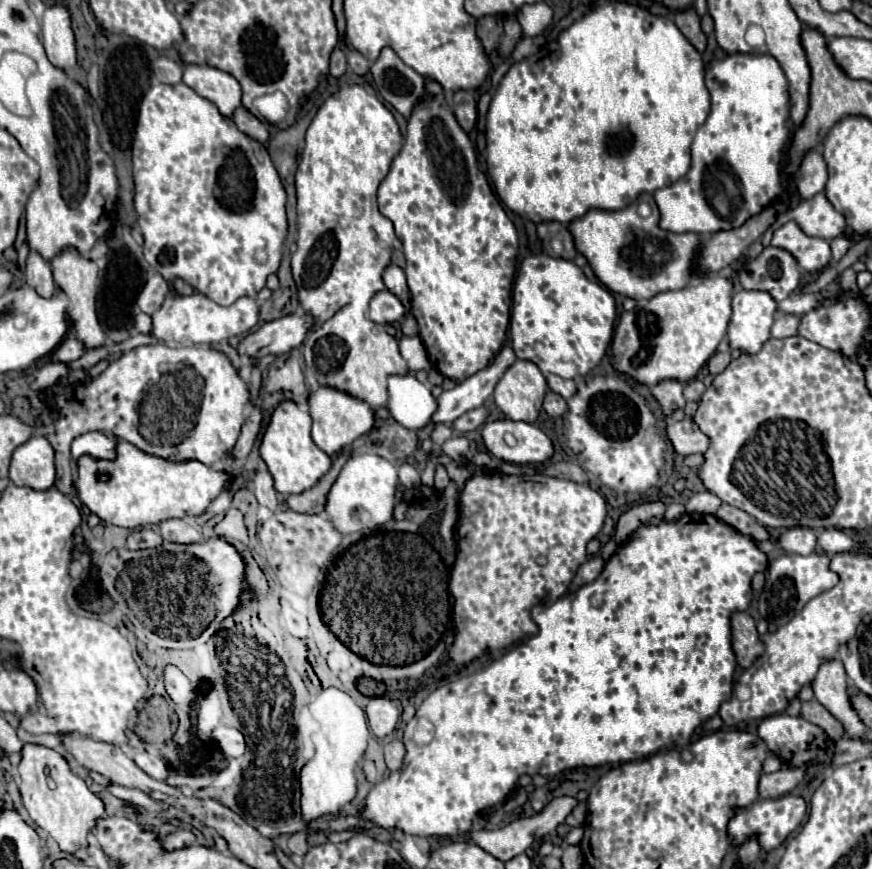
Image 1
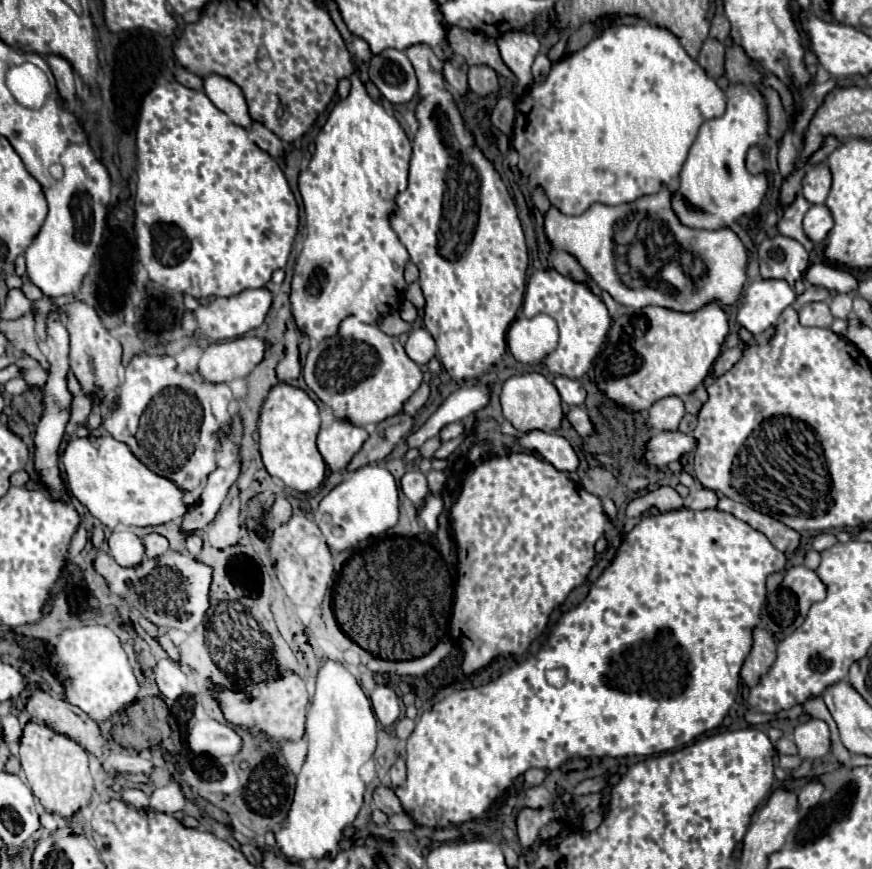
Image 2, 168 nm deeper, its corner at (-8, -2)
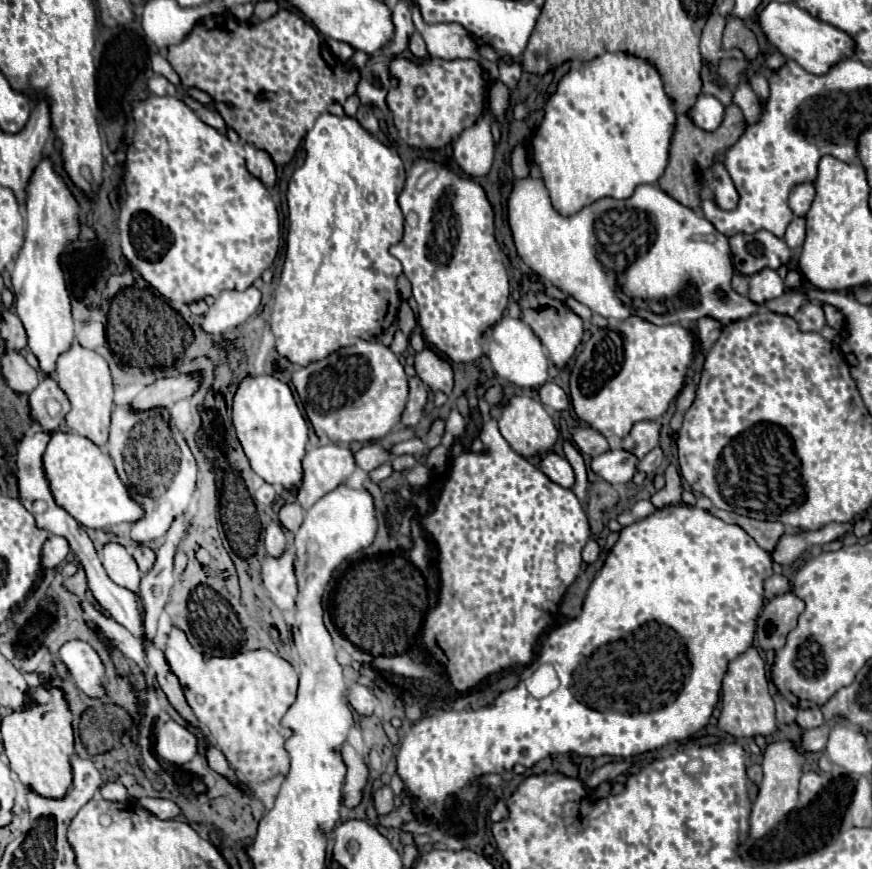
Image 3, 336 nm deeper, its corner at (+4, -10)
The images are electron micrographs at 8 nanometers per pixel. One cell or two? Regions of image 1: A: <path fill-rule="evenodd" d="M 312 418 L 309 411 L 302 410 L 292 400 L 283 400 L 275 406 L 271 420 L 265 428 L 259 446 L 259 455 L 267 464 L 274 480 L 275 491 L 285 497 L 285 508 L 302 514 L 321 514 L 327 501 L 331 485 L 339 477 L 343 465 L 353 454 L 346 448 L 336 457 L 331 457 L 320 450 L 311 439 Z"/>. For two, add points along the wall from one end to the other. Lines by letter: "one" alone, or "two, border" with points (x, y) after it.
A: two, border (333, 458), (330, 468), (311, 487), (302, 492), (290, 493), (284, 496)

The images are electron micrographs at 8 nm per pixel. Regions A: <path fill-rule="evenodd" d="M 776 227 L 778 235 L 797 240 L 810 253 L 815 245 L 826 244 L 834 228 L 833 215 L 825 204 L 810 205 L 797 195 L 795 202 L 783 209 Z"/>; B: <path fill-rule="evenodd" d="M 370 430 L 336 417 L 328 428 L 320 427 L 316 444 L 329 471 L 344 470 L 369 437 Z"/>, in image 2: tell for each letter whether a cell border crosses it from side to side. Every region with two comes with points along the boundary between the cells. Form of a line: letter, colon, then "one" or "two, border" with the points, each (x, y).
A: two, border (810, 205), (802, 218), (802, 230), (814, 245)
B: one

